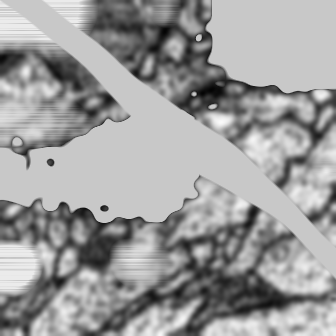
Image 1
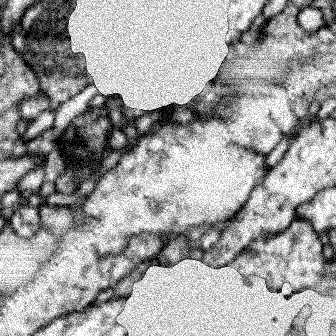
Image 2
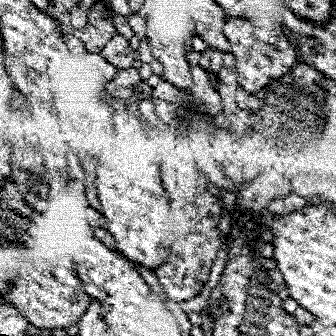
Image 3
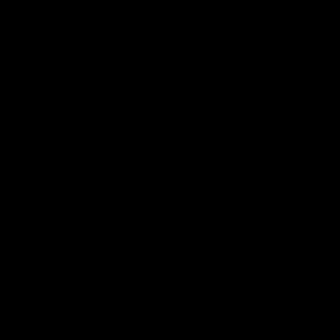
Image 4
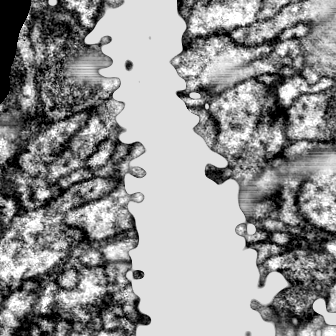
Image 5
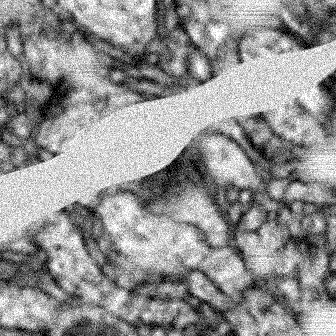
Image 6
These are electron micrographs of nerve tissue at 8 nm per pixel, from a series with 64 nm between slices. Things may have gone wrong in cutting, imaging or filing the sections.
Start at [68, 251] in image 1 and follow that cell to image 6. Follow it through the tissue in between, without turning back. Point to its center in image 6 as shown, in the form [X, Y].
[247, 241]

